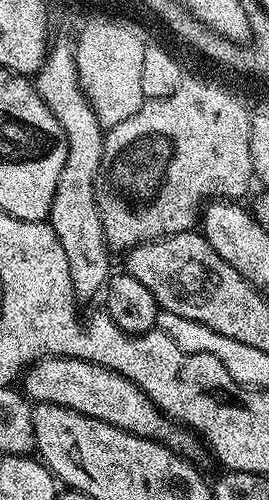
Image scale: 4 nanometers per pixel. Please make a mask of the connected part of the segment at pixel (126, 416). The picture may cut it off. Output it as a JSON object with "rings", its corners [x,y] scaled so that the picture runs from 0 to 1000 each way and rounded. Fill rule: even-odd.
{"rings":[[[186,710],[119,726],[78,752],[78,782],[119,808],[193,806],[271,818],[316,834],[390,842],[454,862],[565,878],[643,896],[669,910],[736,920],[747,886],[691,854],[647,844],[480,754],[450,754],[420,738],[390,738],[312,718],[260,718],[238,710]]]}

